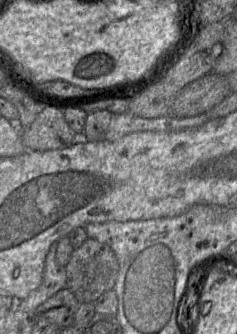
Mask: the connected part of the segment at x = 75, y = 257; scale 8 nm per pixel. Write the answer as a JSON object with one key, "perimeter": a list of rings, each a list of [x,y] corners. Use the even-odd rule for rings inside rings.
{"perimeter":[[[88,237],[79,248],[73,250],[65,271],[67,288],[78,301],[94,302],[114,288],[119,263],[109,245]]]}

